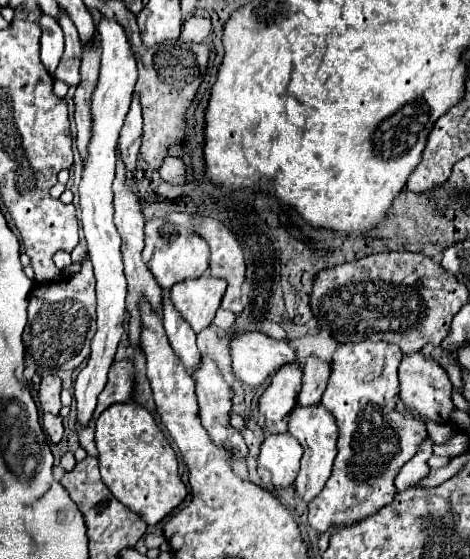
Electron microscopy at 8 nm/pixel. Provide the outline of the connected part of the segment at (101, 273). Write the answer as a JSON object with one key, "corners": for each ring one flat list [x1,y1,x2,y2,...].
{"corners":[[103,17,97,25,101,35,101,73,99,85,93,93,93,127,91,127,91,143,89,155,83,165,83,175,79,183,81,193,81,223,87,239,87,257,93,263,95,279,97,279,97,333,91,343,91,357,87,365,81,369,75,381,75,401,77,401,77,421,87,425,95,405,97,395,103,391,107,383,107,373,113,363,117,343,123,335,123,319,125,319,125,295,127,295,127,281,123,275,123,261,121,261,121,237,113,223,113,191,111,183,115,179,115,145,119,139,119,131,123,127,123,119,129,111,129,103,133,97,133,89,137,83,137,63,131,51,131,45,125,37,125,29,115,23,113,19]]}

